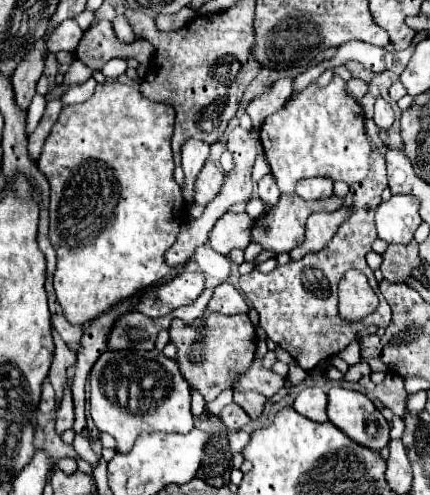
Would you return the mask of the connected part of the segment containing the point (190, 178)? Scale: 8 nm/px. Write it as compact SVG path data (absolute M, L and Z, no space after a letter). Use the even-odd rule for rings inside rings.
M188 139L182 145L182 169L186 175L186 191L184 191L186 203L194 199L194 179L206 159L208 159L208 143L202 143L200 139Z

